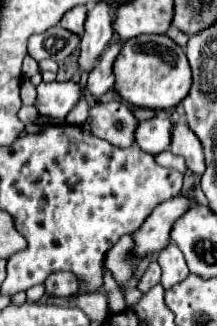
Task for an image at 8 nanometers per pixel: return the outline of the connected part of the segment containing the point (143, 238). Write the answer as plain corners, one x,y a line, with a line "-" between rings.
183,194
161,202
153,210
153,214
143,222
143,226
133,234
135,252
151,254
151,252
163,250
171,240
169,232
173,228
173,222
177,218
181,218
181,214
185,214
185,210
189,210
189,206
193,206
193,202
197,202
197,200
191,196
183,196

